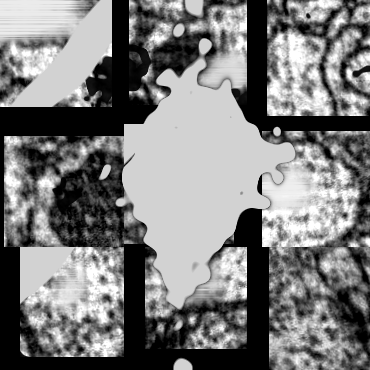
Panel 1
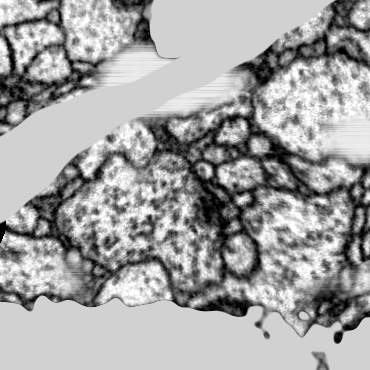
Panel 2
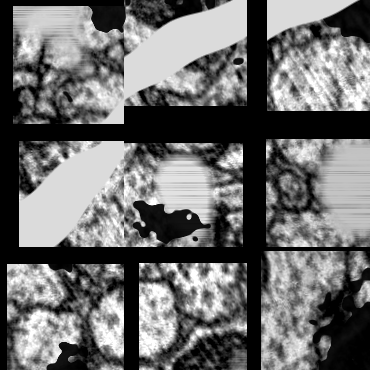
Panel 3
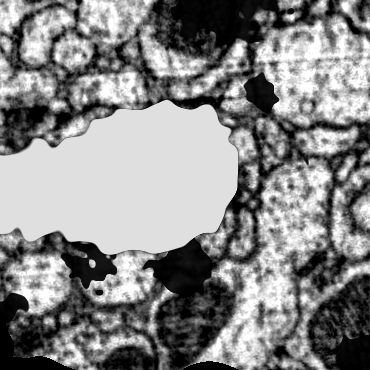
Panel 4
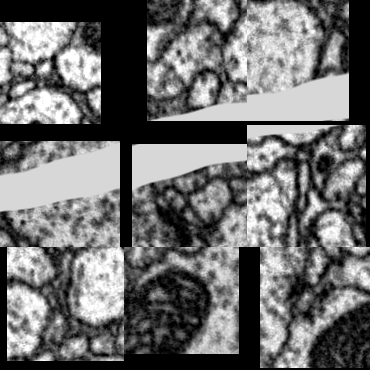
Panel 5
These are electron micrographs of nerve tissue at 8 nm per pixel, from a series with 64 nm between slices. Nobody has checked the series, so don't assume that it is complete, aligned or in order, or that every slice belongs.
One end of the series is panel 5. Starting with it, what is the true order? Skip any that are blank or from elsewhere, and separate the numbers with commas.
5, 2, 3, 4, 1

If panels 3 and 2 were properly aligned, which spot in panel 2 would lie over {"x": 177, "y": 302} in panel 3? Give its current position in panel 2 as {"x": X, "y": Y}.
{"x": 168, "y": 281}

